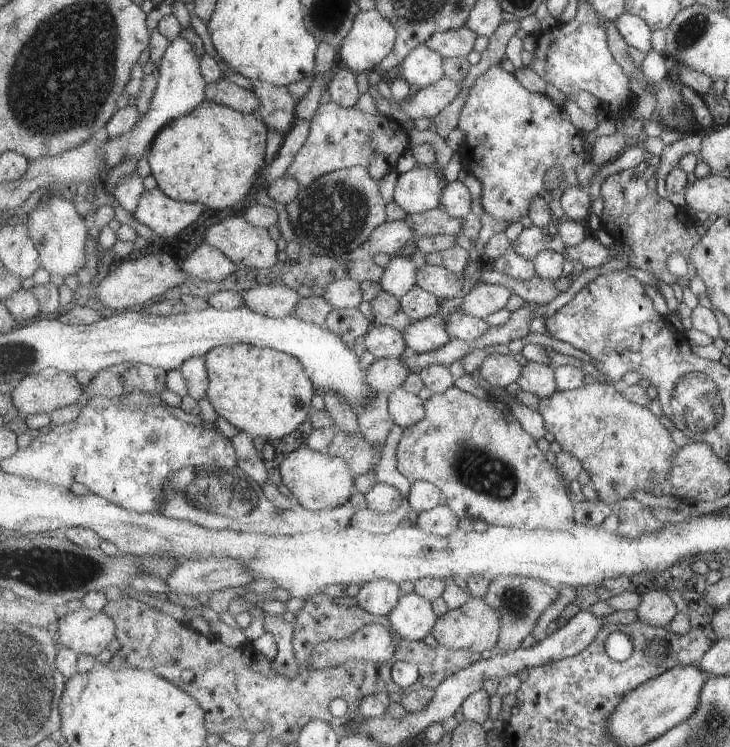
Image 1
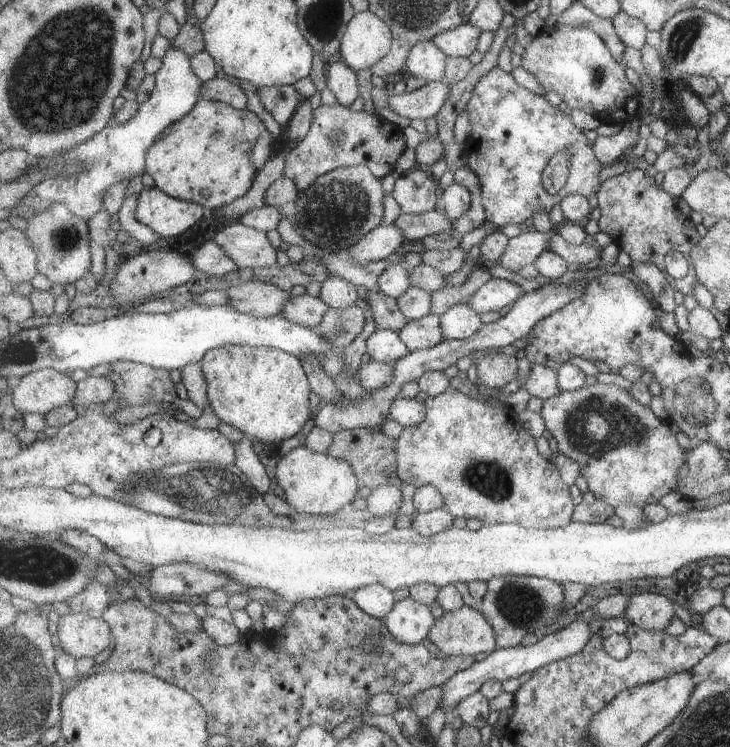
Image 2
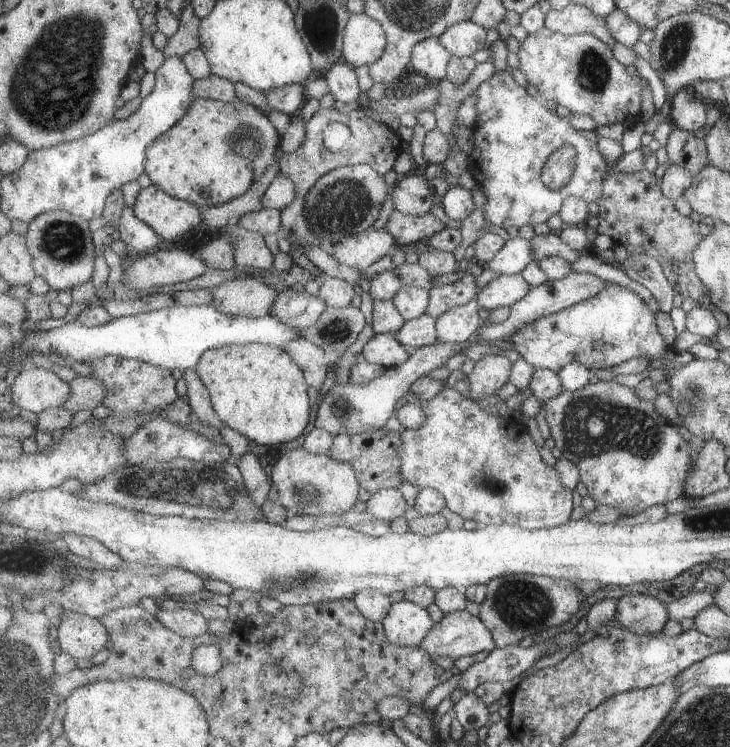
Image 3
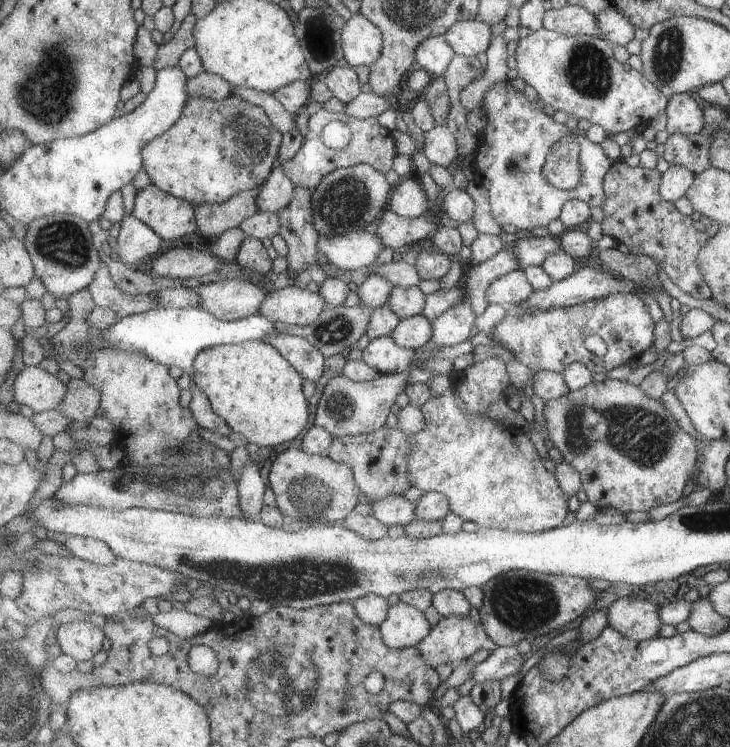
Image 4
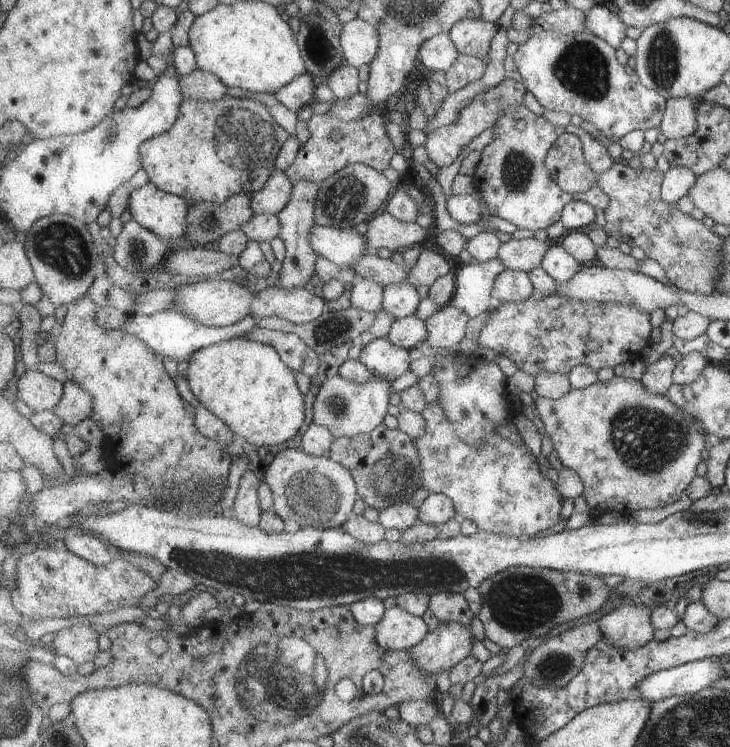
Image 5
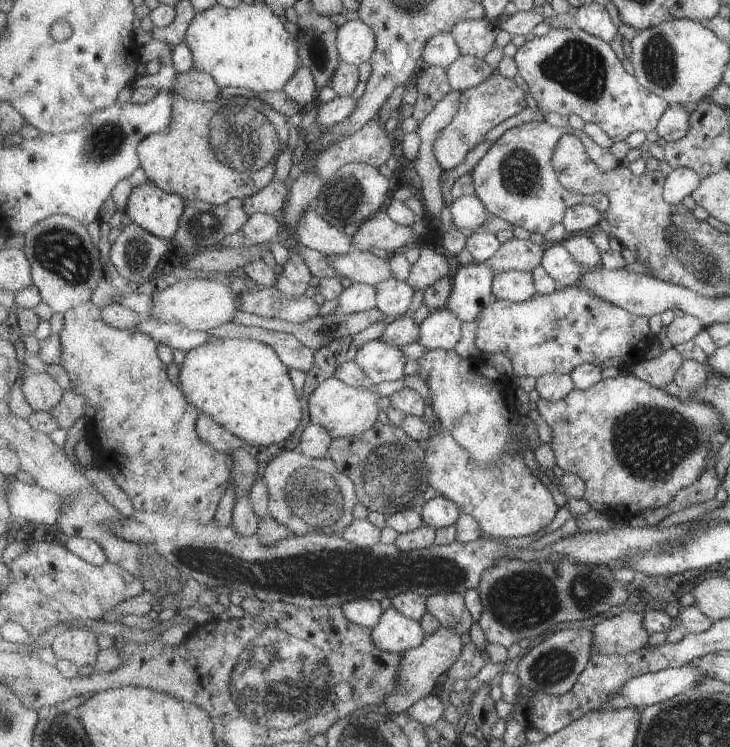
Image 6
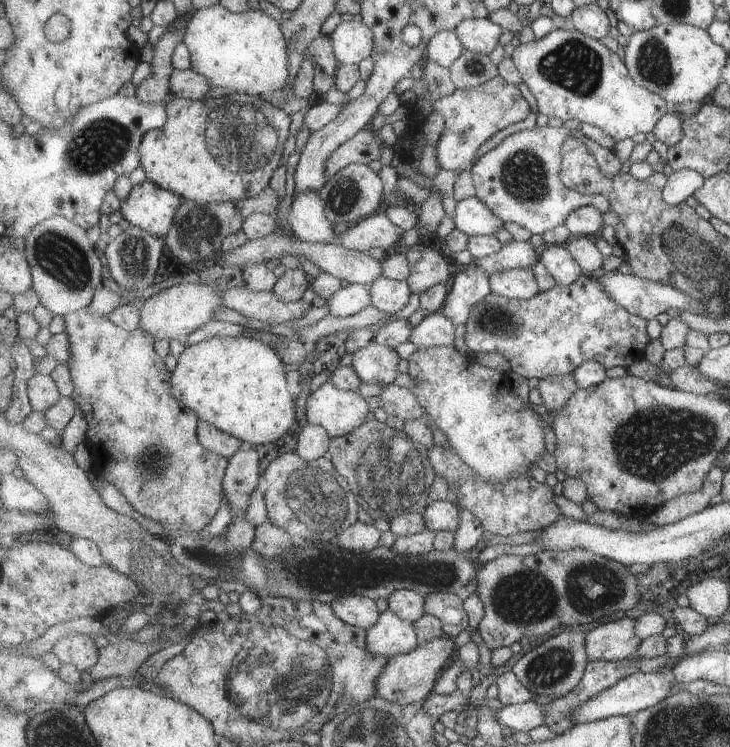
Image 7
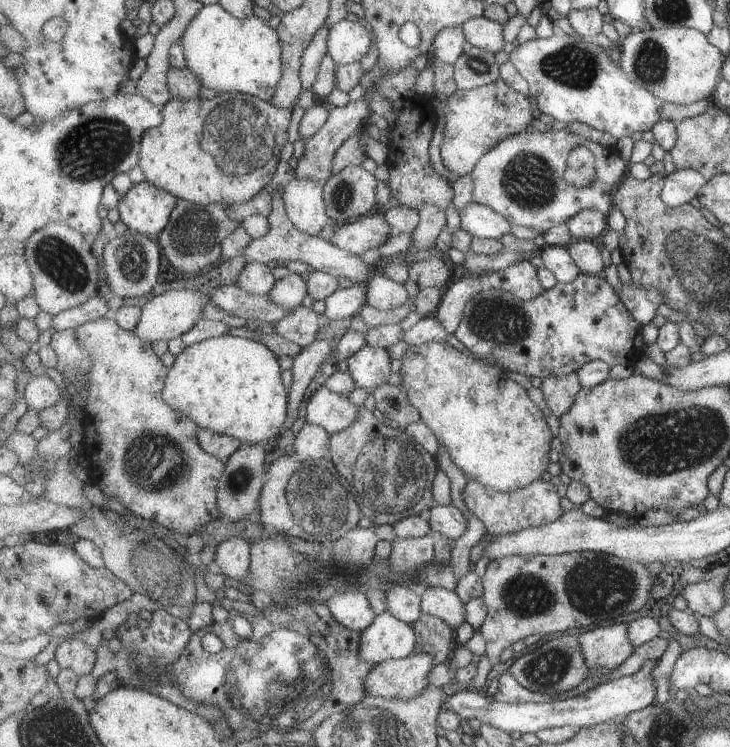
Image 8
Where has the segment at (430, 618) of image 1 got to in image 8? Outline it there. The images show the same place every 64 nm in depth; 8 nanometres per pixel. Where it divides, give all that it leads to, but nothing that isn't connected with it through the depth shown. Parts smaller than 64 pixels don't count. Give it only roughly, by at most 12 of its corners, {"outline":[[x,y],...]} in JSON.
{"outline":[[388,610],[362,632],[360,659],[416,652],[416,631]]}

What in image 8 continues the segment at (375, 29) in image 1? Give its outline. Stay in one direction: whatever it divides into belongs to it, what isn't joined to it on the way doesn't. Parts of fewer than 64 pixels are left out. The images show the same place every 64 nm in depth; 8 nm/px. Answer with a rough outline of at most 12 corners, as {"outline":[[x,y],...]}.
{"outline":[[343,19],[331,26],[328,54],[339,65],[361,62],[374,35]]}

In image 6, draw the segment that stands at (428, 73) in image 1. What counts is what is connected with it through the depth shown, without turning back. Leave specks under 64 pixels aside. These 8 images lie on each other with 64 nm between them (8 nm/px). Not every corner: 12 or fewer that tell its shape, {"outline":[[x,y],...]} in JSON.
{"outline":[[441,33],[425,45],[423,60],[447,70],[462,50],[454,34]]}

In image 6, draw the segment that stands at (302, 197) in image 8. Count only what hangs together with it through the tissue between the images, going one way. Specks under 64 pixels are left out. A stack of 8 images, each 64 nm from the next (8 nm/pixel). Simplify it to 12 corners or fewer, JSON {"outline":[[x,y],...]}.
{"outline":[[317,200],[303,213],[298,240],[324,256],[357,250],[320,215]]}

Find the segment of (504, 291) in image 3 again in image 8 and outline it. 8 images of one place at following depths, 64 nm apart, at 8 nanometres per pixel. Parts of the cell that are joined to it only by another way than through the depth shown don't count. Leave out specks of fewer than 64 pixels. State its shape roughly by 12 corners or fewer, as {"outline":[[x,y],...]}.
{"outline":[[529,257],[488,275],[526,301],[546,291]]}

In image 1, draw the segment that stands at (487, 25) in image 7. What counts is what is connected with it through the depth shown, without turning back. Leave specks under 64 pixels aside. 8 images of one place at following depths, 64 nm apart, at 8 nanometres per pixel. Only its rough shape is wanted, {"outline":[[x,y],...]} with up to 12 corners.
{"outline":[[467,25],[435,33],[424,45],[445,59],[473,52],[477,32]]}

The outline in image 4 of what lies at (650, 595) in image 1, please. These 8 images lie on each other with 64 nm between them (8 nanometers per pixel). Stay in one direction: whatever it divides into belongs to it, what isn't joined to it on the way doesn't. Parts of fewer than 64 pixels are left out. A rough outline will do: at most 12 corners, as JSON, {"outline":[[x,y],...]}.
{"outline":[[616,598],[609,628],[637,642],[657,637],[661,607]]}

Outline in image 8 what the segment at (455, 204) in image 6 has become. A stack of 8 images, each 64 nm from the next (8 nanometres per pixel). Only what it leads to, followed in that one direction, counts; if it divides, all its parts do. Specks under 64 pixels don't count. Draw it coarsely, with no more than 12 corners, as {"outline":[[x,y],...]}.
{"outline":[[471,201],[459,213],[474,237],[501,240],[512,222],[494,208]]}

